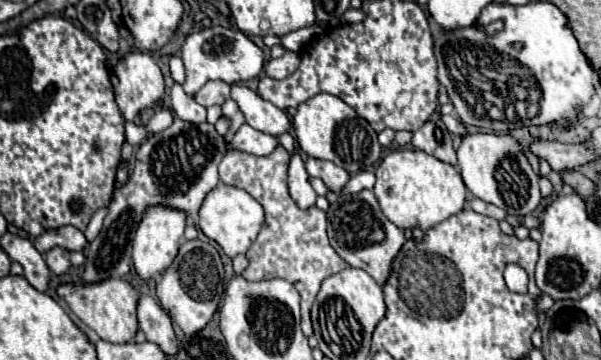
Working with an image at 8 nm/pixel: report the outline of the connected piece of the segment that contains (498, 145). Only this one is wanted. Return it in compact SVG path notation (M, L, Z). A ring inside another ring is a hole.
M472 132L462 138L458 148L458 166L462 180L472 196L500 206L508 214L526 216L540 204L540 188L538 174L532 170L522 144L510 134L488 134L488 132Z

